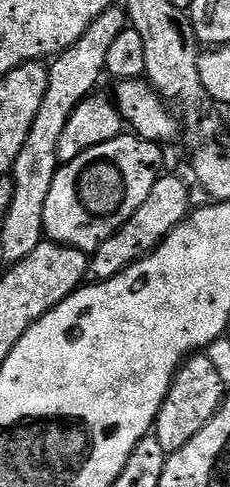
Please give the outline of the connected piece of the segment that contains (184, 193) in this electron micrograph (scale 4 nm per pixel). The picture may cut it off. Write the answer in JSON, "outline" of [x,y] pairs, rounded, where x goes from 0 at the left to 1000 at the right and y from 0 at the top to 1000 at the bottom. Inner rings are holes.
{"outline":[[[770,355],[704,357],[657,380],[657,398],[639,413],[570,437],[570,446],[522,466],[422,515],[400,517],[387,536],[387,581],[443,581],[517,561],[535,561],[578,540],[604,538],[630,524],[652,524],[674,509],[735,485],[743,470],[761,470],[826,437],[822,394],[826,378],[804,378]]]}

